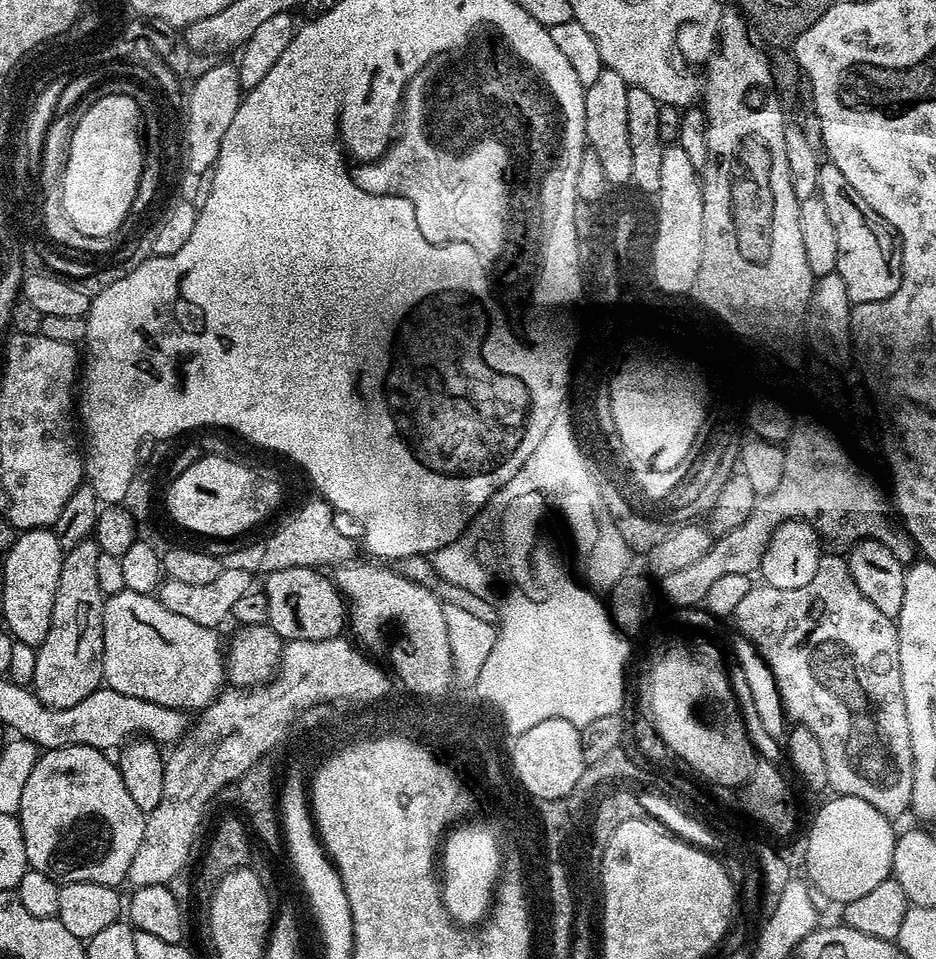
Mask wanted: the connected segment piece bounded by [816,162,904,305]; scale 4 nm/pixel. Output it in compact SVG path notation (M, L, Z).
M821 163L816 187L822 202L826 202L830 222L834 222L834 234L838 234L835 271L846 282L849 300L853 305L865 304L894 294L900 285L904 254L900 237L892 223L846 182L846 174L842 174L834 163Z

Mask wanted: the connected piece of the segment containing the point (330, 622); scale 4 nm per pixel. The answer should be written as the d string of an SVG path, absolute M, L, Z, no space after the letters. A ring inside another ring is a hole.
M296 568L274 570L263 577L267 625L280 636L281 641L335 640L345 631L346 606L333 581L322 575L315 568Z

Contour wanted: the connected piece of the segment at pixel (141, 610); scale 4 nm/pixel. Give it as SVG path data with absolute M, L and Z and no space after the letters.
M125 590L109 596L102 614L103 683L118 690L118 694L130 694L167 708L202 710L220 695L226 684L226 656L218 633L216 628L198 626L196 622L190 622L190 618L166 610L155 595Z

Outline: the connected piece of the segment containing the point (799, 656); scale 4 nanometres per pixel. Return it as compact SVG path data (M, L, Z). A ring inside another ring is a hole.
M840 554L821 555L818 570L810 582L804 586L794 586L794 590L780 590L778 586L760 582L752 587L742 597L734 617L735 631L740 633L754 644L770 668L777 683L777 692L781 696L784 715L793 725L801 724L806 730L814 733L818 743L822 745L822 754L826 754L826 774L828 775L828 788L838 796L853 796L862 798L862 802L870 802L874 810L878 810L889 818L897 818L903 812L907 813L912 807L912 791L914 790L914 758L910 746L910 722L906 718L906 698L902 694L902 666L898 658L898 630L896 620L885 616L870 602L866 595L858 590L854 578L848 569L847 559Z

